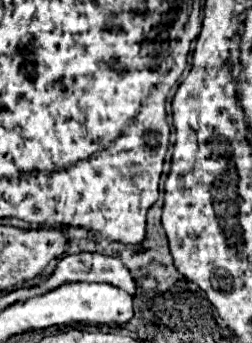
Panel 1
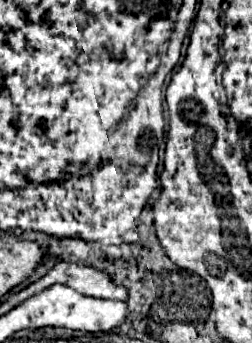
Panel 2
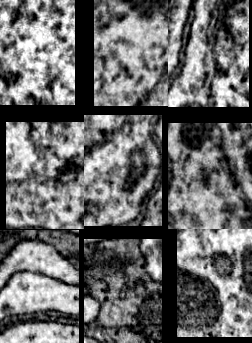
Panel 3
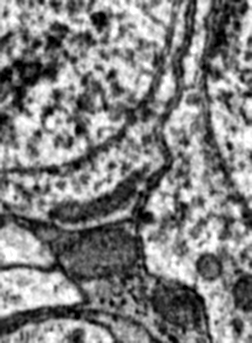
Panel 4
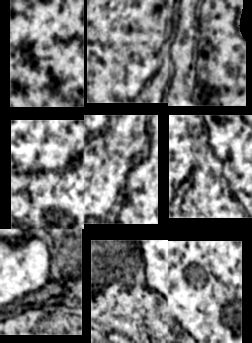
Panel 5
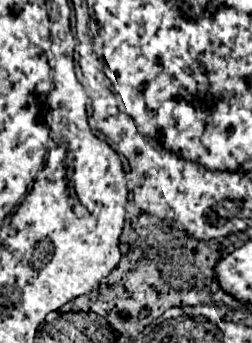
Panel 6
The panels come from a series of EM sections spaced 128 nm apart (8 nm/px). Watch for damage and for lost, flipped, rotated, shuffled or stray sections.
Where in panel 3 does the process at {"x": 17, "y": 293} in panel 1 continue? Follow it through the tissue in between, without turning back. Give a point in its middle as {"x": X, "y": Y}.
{"x": 28, "y": 255}

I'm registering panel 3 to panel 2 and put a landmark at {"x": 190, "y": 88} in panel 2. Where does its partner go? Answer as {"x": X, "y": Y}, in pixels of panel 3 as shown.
{"x": 191, "y": 91}

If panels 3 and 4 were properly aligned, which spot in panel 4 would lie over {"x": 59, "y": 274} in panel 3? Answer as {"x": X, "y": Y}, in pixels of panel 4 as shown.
{"x": 65, "y": 273}

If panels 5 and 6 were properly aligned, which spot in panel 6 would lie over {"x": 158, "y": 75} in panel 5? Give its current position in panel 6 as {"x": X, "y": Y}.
{"x": 93, "y": 79}

